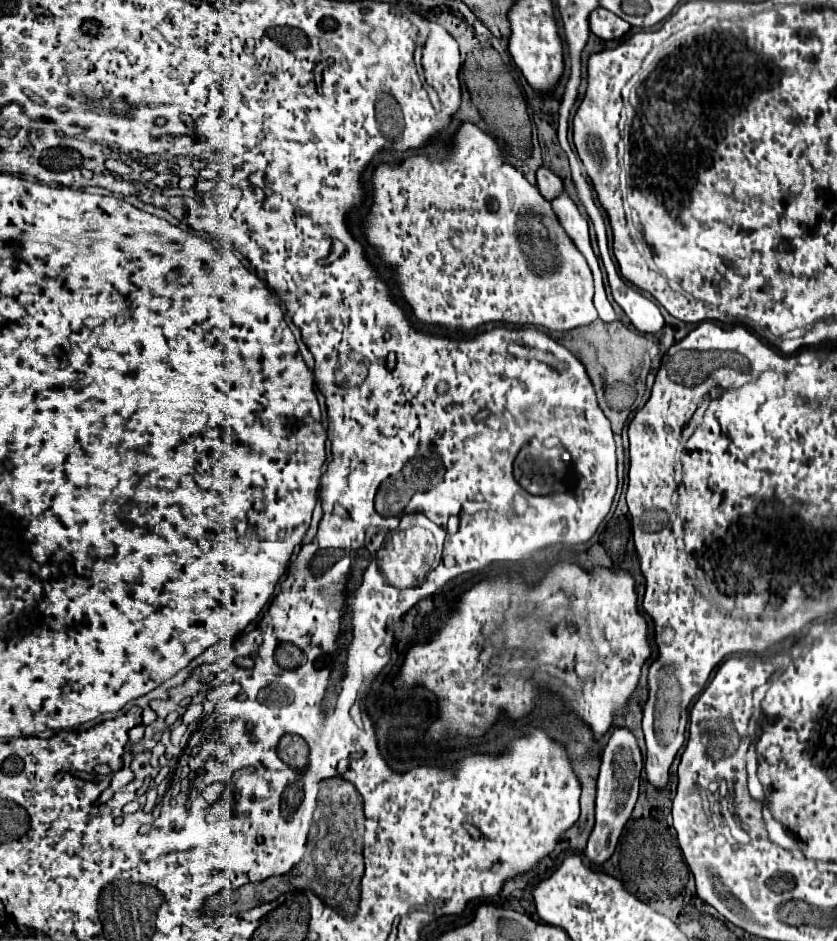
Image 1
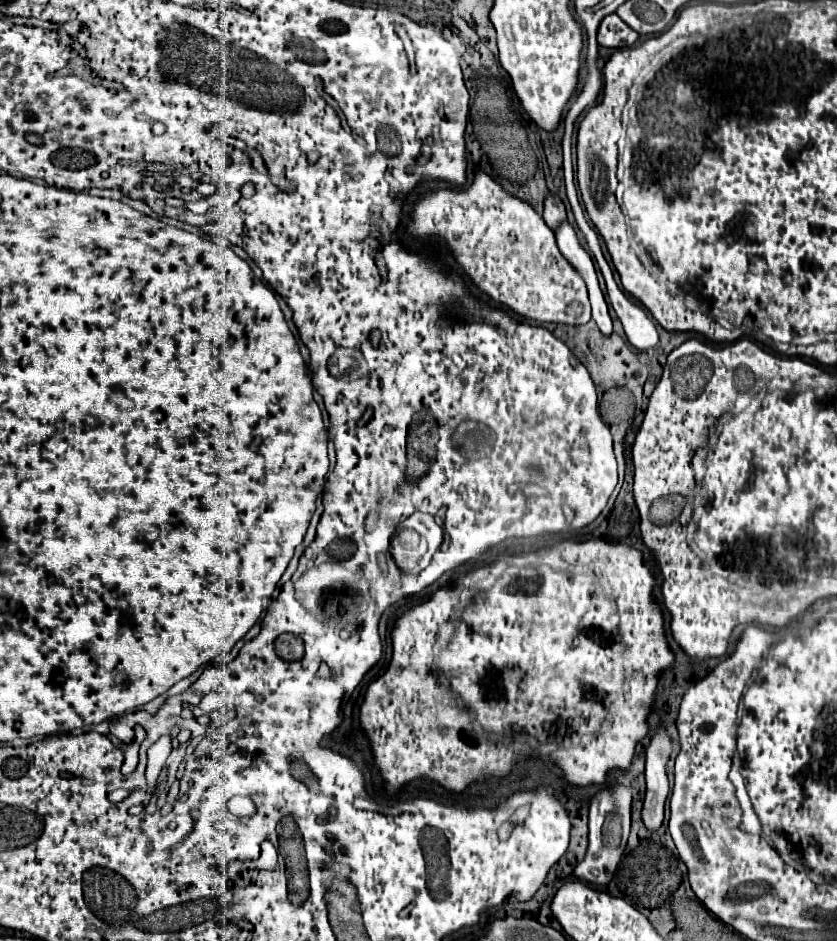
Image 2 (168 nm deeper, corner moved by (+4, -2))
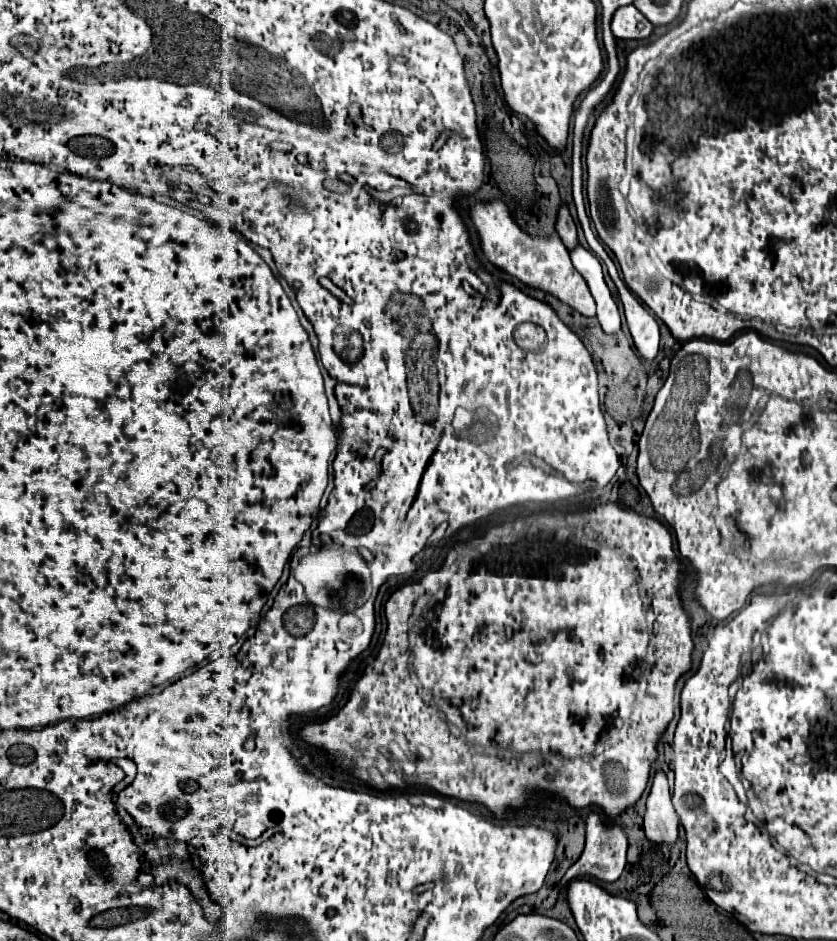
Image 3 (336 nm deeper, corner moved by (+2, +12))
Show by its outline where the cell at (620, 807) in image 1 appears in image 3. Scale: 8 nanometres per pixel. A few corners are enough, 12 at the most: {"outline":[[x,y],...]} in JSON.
{"outline":[[597,812],[587,844],[561,880],[615,882],[627,864],[627,836]]}

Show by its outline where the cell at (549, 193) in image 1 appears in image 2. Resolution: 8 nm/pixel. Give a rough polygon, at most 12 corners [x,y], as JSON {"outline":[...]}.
{"outline":[[547,192],[543,220],[555,230],[567,220],[565,206],[557,194]]}

